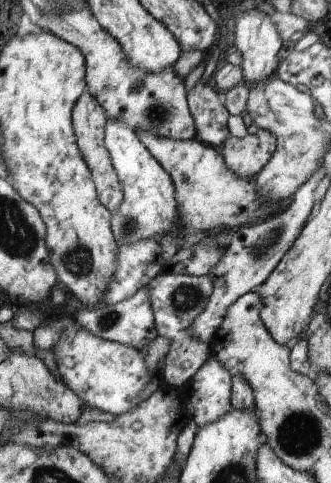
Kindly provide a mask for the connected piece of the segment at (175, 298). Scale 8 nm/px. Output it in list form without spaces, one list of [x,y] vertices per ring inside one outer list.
[[[166,269],[152,277],[147,284],[157,334],[171,342],[161,374],[170,386],[178,388],[189,383],[197,370],[211,357],[209,345],[192,337],[189,326],[206,308],[212,289],[213,282],[208,275],[176,274]]]

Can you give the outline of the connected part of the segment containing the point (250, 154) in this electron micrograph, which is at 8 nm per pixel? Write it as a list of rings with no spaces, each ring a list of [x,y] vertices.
[[[260,129],[255,135],[240,138],[231,136],[220,146],[220,153],[229,169],[238,176],[256,176],[272,158],[277,138],[270,131]]]

